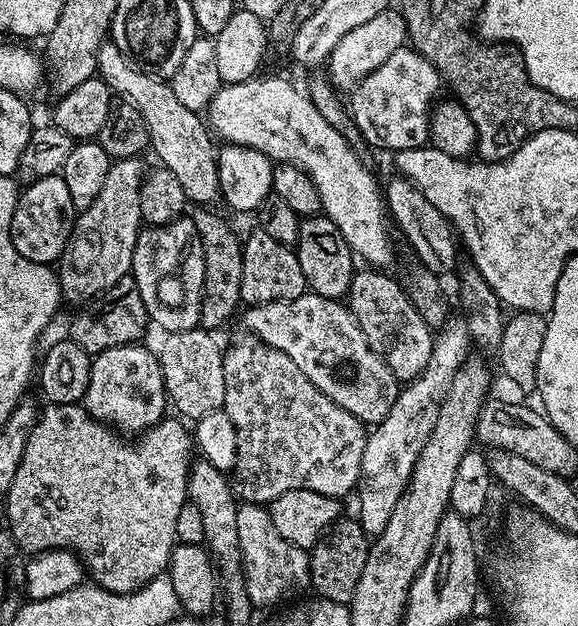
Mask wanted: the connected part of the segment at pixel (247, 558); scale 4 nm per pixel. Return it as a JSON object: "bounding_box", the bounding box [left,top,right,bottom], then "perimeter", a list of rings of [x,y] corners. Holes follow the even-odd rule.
{"bounding_box":[237,501,310,607],"perimeter":[[[255,501],[237,505],[240,566],[244,569],[244,587],[253,607],[268,606],[283,594],[296,590],[310,578],[310,558],[305,550],[287,542],[274,528],[267,509]],[[260,505],[260,506],[255,506]]]}

